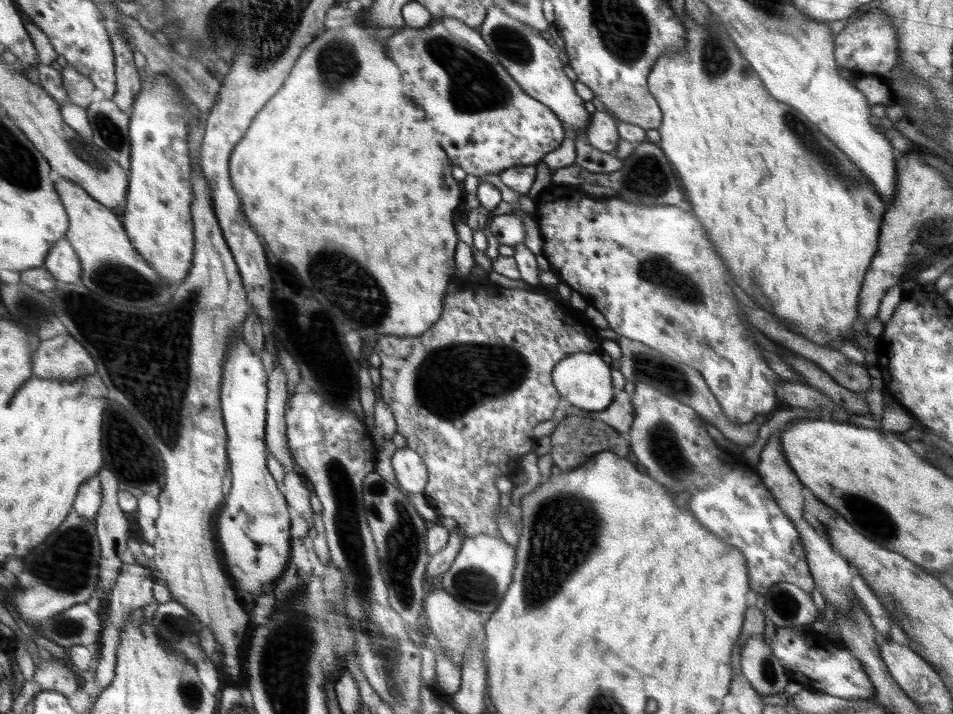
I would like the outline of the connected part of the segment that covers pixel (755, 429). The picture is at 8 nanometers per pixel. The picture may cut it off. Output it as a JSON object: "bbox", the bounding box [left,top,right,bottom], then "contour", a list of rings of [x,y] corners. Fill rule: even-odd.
{"bbox":[615,335,760,448],"contour":[[[619,335],[615,342],[622,348],[622,362],[619,370],[624,375],[625,380],[629,380],[634,384],[646,382],[646,384],[654,386],[662,394],[678,399],[678,402],[693,408],[703,418],[705,423],[716,427],[726,439],[733,441],[743,448],[752,445],[757,440],[760,424],[754,422],[744,425],[730,423],[725,417],[716,397],[710,392],[703,376],[694,367],[671,359],[666,354],[660,353],[658,349],[650,350],[651,346],[644,345],[640,341],[627,339],[623,335]]]}

